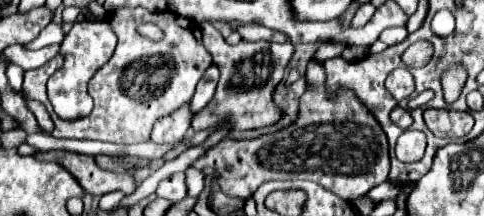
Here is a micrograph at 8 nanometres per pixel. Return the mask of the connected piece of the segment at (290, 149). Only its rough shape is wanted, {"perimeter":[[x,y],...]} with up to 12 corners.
{"perimeter":[[307,64],[299,114],[253,140],[221,140],[193,166],[223,194],[311,180],[361,198],[387,180],[389,146],[347,88],[327,100]]}

